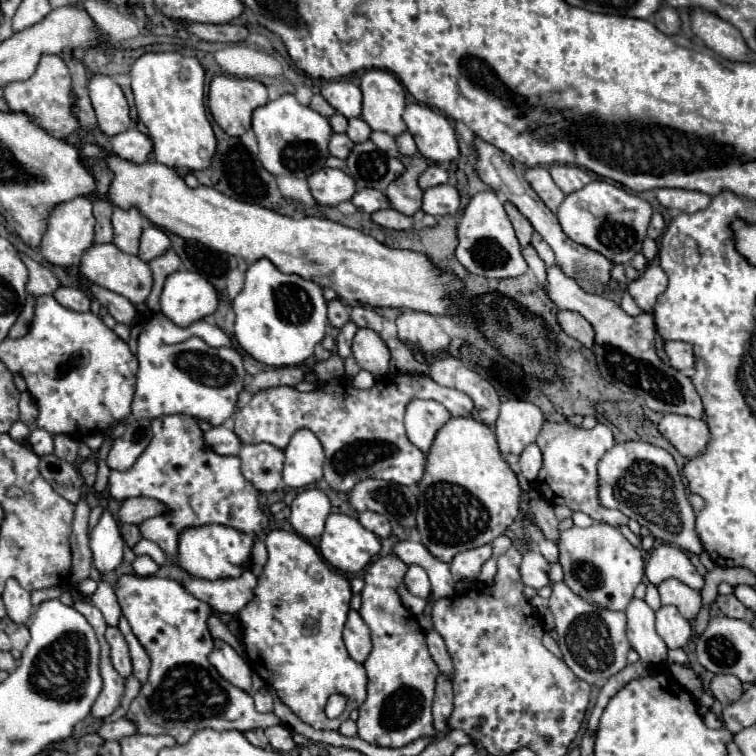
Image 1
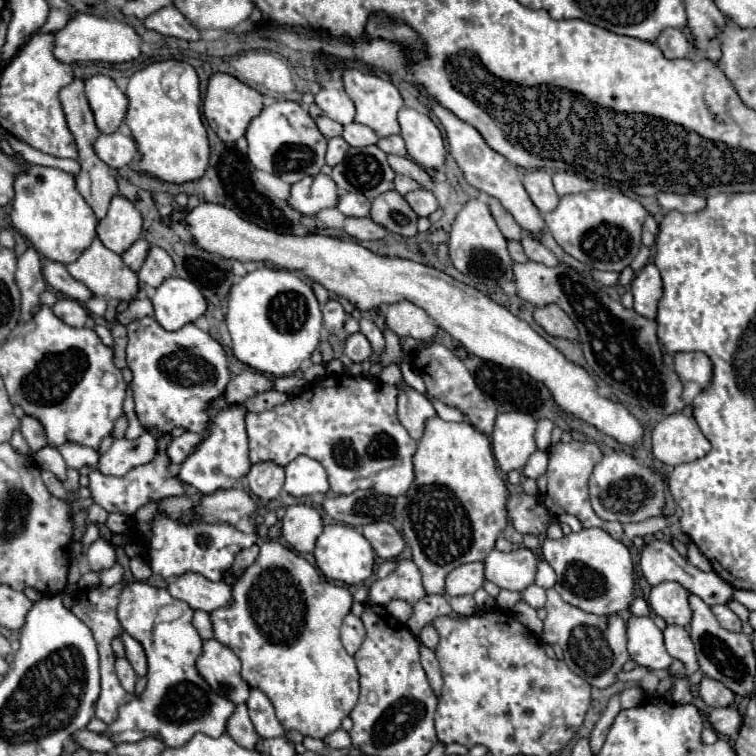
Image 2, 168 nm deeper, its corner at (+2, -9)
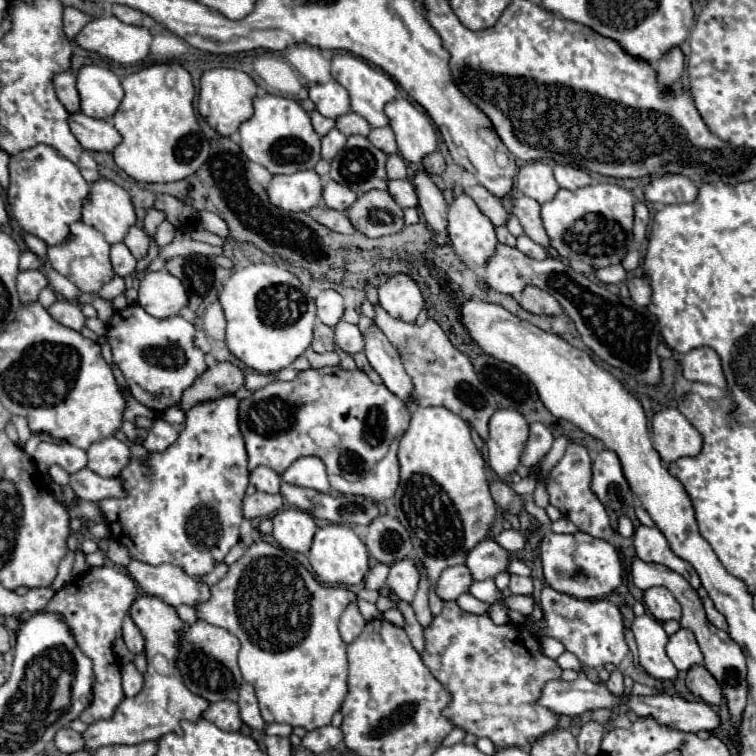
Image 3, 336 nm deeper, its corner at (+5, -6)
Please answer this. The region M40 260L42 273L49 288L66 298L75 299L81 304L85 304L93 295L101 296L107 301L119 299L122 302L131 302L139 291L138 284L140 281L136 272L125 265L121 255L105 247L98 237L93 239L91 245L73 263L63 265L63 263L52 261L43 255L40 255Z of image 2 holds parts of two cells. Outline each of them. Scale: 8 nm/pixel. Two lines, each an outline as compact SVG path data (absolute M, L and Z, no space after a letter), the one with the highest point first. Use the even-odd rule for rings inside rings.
M98 237L93 239L91 245L79 255L77 260L65 265L65 267L73 279L77 279L77 281L83 283L94 296L101 296L107 301L110 299L119 299L122 302L131 302L138 294L138 284L140 281L136 272L133 272L133 270L125 265L121 255L105 247Z
M40 255L40 260L45 282L54 292L59 292L66 298L75 299L81 304L85 304L93 296L83 283L69 275L63 263L52 261L43 255Z

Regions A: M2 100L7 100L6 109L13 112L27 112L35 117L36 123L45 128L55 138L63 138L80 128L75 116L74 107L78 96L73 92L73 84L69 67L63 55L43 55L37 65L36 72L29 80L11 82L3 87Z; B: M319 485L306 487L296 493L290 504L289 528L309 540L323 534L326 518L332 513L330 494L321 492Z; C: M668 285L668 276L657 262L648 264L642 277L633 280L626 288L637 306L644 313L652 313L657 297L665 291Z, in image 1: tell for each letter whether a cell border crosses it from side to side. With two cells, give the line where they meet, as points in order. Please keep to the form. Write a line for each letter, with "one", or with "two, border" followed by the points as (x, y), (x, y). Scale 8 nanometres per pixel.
A: one
B: one
C: one

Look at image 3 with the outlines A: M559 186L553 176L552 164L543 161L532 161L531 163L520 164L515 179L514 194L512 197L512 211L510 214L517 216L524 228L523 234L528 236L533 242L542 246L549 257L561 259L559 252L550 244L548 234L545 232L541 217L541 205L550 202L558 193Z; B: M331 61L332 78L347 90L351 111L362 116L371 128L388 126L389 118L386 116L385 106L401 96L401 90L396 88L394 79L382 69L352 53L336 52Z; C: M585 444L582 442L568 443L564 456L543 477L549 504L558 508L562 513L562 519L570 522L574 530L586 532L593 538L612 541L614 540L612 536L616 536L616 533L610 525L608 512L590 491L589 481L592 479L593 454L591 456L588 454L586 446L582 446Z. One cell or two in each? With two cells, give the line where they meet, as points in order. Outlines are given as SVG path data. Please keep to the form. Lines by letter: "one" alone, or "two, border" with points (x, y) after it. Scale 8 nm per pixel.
A: two, border (515, 193), (531, 197), (541, 204)
B: one
C: one

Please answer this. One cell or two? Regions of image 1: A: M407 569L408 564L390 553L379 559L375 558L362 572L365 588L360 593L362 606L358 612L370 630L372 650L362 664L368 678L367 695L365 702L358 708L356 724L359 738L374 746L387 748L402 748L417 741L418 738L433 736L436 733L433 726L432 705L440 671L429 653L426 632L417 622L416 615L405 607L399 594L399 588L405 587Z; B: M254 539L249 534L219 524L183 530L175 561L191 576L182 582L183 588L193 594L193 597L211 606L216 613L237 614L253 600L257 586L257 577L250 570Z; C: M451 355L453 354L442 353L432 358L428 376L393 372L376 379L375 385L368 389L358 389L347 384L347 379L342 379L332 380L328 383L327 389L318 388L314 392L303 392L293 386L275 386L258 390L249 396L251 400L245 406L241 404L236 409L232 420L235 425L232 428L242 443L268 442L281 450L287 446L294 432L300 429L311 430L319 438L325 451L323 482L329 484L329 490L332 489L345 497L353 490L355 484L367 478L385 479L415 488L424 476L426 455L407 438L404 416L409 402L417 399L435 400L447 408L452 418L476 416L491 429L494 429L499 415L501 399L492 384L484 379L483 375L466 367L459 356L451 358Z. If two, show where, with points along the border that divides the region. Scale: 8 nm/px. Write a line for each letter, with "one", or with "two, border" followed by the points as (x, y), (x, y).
A: one
B: two, border (249, 569), (244, 569), (236, 577), (191, 577)
C: two, border (428, 376), (441, 385), (462, 391), (472, 401), (475, 415)

